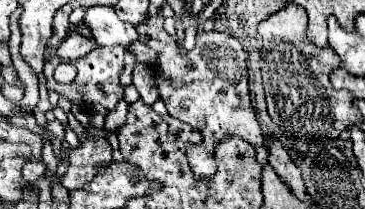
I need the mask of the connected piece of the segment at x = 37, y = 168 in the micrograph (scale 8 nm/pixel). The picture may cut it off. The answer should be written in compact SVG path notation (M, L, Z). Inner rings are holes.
M30 162L30 164L24 166L22 174L24 174L24 180L26 182L36 182L44 174L44 170L46 170L44 162Z

